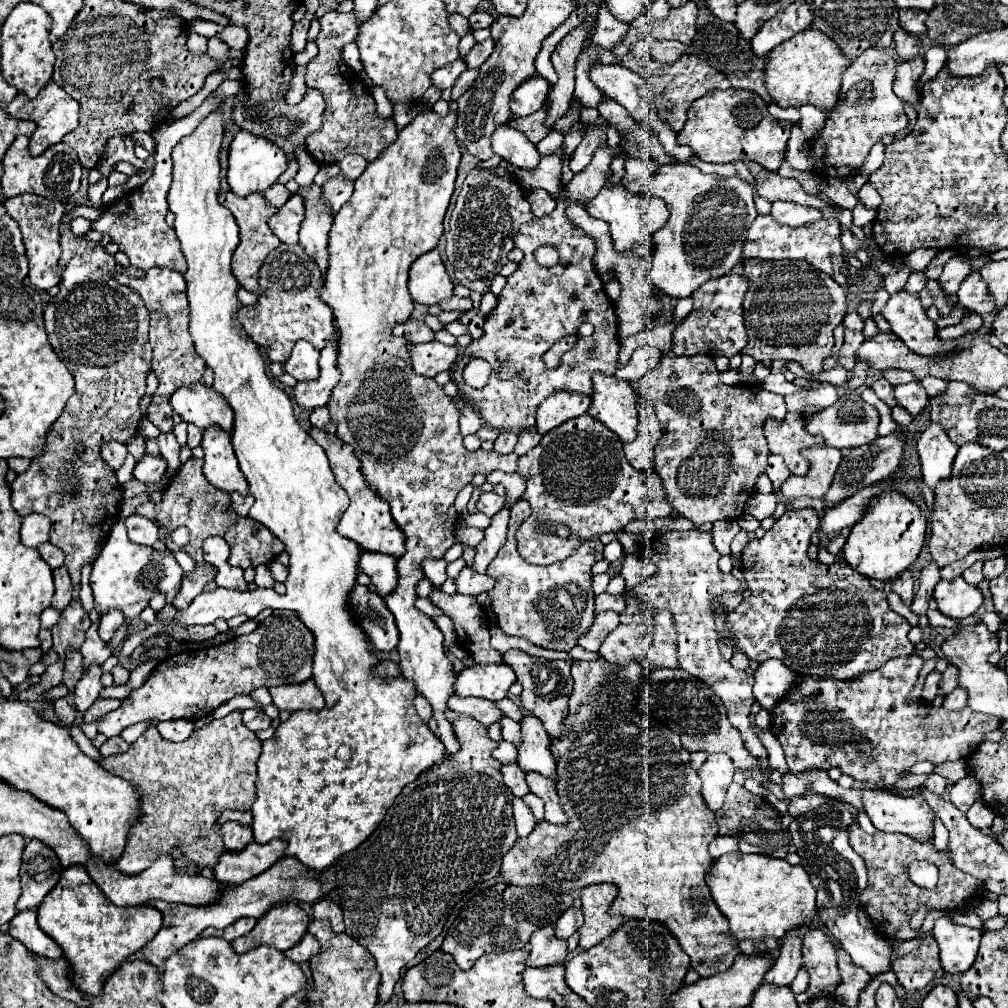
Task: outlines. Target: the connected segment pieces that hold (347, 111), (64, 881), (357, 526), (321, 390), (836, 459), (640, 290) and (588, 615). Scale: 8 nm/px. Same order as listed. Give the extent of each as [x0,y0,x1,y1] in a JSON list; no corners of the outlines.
[[305,12,397,164],[39,864,161,996],[309,428,405,558],[293,334,339,410],[779,444,841,498],[567,204,661,338],[486,500,603,650]]

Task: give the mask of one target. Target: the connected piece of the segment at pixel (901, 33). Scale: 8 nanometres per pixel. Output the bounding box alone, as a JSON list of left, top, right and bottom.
[893,28,919,62]

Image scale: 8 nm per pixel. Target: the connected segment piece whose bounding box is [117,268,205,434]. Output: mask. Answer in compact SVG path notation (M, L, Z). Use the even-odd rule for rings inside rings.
M169 268L147 270L141 278L131 278L131 276L117 272L117 280L119 284L135 288L151 314L149 342L153 346L153 372L157 374L159 388L155 390L153 400L147 408L147 418L163 434L167 434L173 430L173 420L171 420L173 410L169 406L171 394L181 386L197 384L205 372L205 362L197 356L193 348L193 340L189 340L189 302L187 302L187 292L185 292L185 280L179 272L169 270Z

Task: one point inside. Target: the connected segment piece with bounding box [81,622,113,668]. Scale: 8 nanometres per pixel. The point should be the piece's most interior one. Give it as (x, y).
(94, 649)

